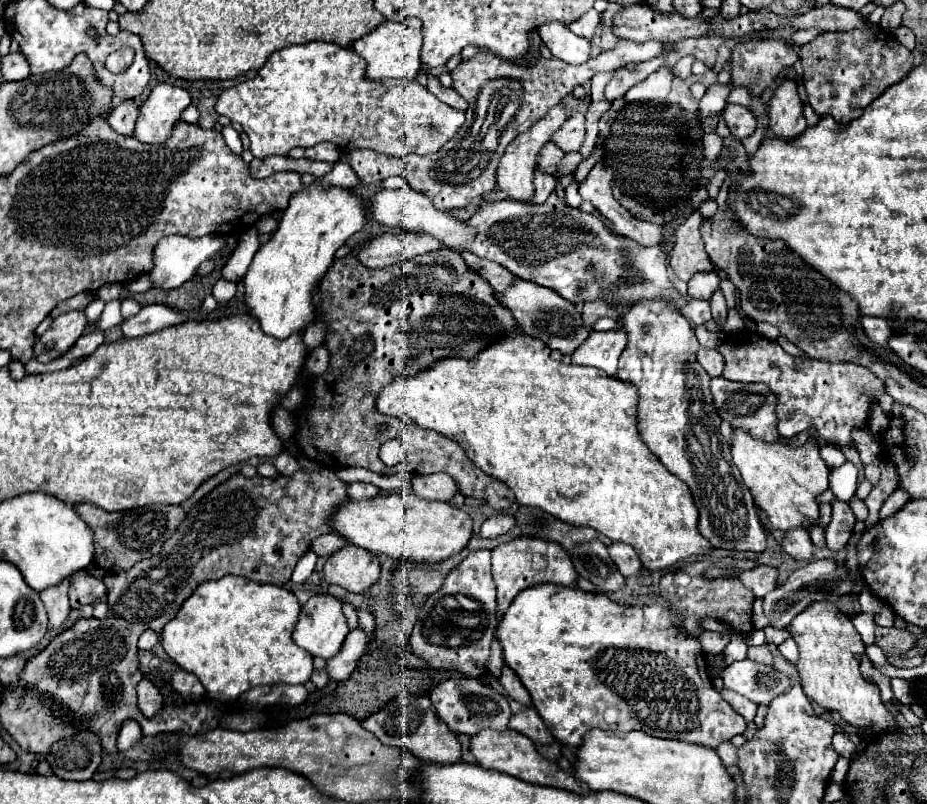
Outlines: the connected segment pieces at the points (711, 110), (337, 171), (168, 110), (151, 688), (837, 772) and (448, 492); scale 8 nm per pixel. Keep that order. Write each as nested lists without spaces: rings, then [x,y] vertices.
[[[712,84],[704,98],[700,100],[698,104],[698,112],[700,112],[700,118],[706,120],[706,118],[718,118],[722,114],[722,110],[726,108],[726,96],[730,94],[734,86],[720,86],[720,84]]]
[[[336,162],[332,172],[320,178],[320,184],[324,184],[326,188],[336,188],[336,186],[344,186],[344,188],[356,188],[360,186],[360,180],[356,180],[354,170],[346,164],[346,162]]]
[[[156,84],[140,108],[134,136],[144,144],[162,144],[170,138],[174,124],[190,102],[190,94],[184,88]]]
[[[145,677],[137,685],[138,706],[146,718],[152,718],[162,708],[162,696],[152,681]]]
[[[840,757],[832,771],[831,781],[834,783],[843,784],[849,768],[850,760]]]
[[[428,474],[412,478],[412,494],[424,500],[442,500],[450,502],[454,494],[458,494],[458,484],[448,474]]]

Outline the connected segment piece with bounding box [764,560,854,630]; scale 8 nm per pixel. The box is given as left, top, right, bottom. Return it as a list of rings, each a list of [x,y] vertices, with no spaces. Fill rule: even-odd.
[[[832,560],[810,562],[808,566],[792,572],[786,582],[782,582],[776,590],[772,590],[764,596],[764,616],[768,618],[768,624],[772,628],[784,630],[784,628],[788,628],[790,620],[796,614],[800,614],[814,600],[832,600],[834,602],[836,598],[846,596],[852,590],[852,586],[854,586],[854,580],[848,576],[848,568],[844,564],[836,566]]]

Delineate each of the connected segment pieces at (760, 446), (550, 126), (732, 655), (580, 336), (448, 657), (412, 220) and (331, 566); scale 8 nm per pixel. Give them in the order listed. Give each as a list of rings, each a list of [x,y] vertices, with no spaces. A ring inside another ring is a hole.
[[[732,428],[730,450],[756,506],[766,512],[774,528],[786,532],[794,526],[806,526],[812,524],[812,520],[818,520],[816,496],[828,488],[830,468],[820,458],[820,446],[814,438],[808,438],[804,446],[794,448],[786,442],[760,442],[748,432]]]
[[[560,104],[560,106],[552,108],[544,118],[540,118],[540,122],[536,122],[536,126],[532,126],[532,130],[526,130],[524,134],[516,136],[516,138],[508,144],[508,148],[506,148],[506,152],[504,152],[502,160],[500,160],[498,172],[496,172],[498,190],[510,194],[514,200],[520,200],[520,202],[528,202],[528,200],[532,198],[532,194],[534,194],[532,174],[534,174],[534,168],[536,168],[536,158],[538,158],[542,146],[544,146],[544,144],[550,140],[550,136],[564,124],[566,118],[568,118],[568,116],[566,116],[566,106]]]
[[[732,634],[732,640],[724,650],[724,662],[730,666],[732,662],[746,658],[746,650],[748,650],[748,646],[744,644],[742,636],[740,634]]]
[[[514,278],[506,292],[496,292],[496,300],[512,312],[518,328],[522,328],[526,334],[534,338],[540,338],[544,344],[560,350],[562,354],[572,354],[588,338],[588,334],[592,334],[590,328],[582,326],[582,316],[574,308],[574,304],[534,282]]]
[[[476,550],[450,570],[444,586],[420,608],[410,644],[414,654],[432,668],[460,670],[468,678],[480,678],[486,672],[496,624],[496,586],[490,574],[490,550]]]
[[[402,186],[400,190],[380,190],[374,196],[368,198],[368,210],[372,214],[372,218],[384,226],[390,228],[402,228],[406,232],[418,232],[418,234],[430,234],[440,238],[446,246],[462,246],[466,242],[474,240],[474,230],[470,226],[466,226],[462,220],[450,216],[448,212],[436,210],[432,206],[432,202],[424,196],[418,194],[414,190],[410,190],[408,186]]]
[[[348,544],[328,556],[324,576],[330,584],[338,584],[348,592],[362,594],[378,580],[380,562],[376,554]]]

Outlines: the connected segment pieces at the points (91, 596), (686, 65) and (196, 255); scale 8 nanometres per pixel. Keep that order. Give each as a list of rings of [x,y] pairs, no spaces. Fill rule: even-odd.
[[[76,572],[70,580],[70,604],[80,608],[84,604],[96,604],[106,594],[106,584],[88,572]]]
[[[684,56],[684,58],[680,58],[676,64],[674,64],[674,68],[672,68],[672,74],[674,74],[674,78],[688,78],[690,76],[690,66],[692,66],[692,62],[694,62],[694,58],[692,56]]]
[[[208,234],[202,238],[186,238],[186,236],[166,236],[160,238],[154,246],[154,266],[148,272],[152,288],[162,288],[162,290],[174,290],[182,286],[186,280],[190,280],[196,274],[196,268],[212,258],[220,248],[224,246],[224,240],[218,234]]]

